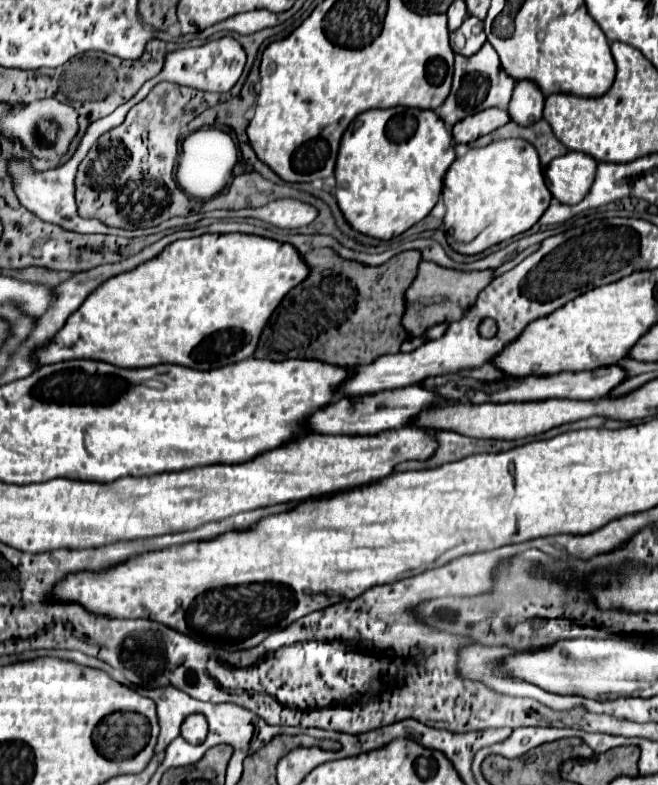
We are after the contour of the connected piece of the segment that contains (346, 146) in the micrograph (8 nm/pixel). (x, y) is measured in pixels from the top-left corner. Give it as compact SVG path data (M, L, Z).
M370 109L358 115L342 137L336 161L336 201L356 231L376 239L398 237L438 203L442 179L454 159L452 133L436 111Z

